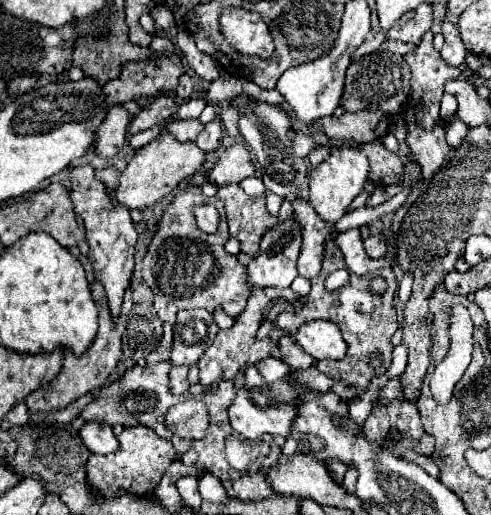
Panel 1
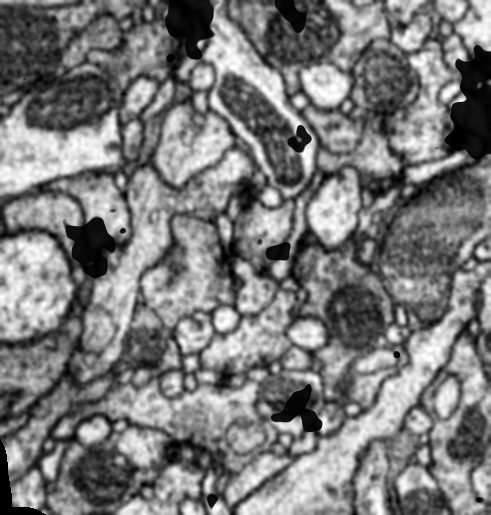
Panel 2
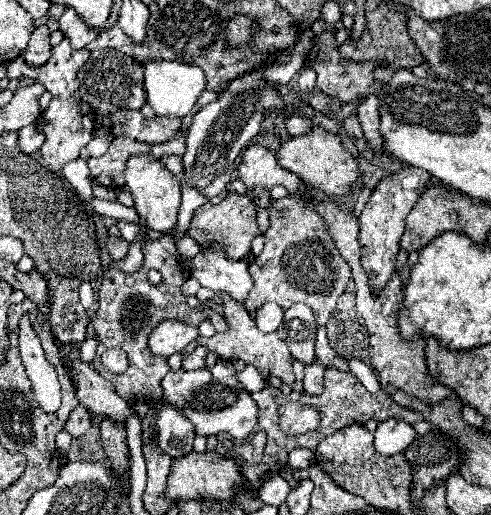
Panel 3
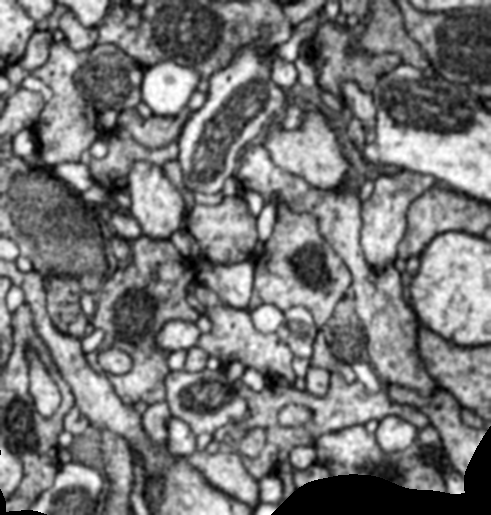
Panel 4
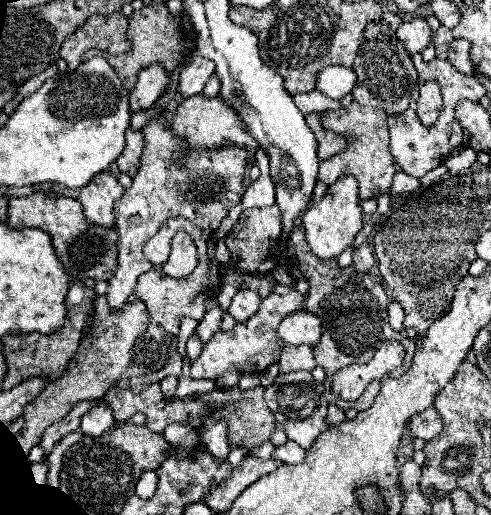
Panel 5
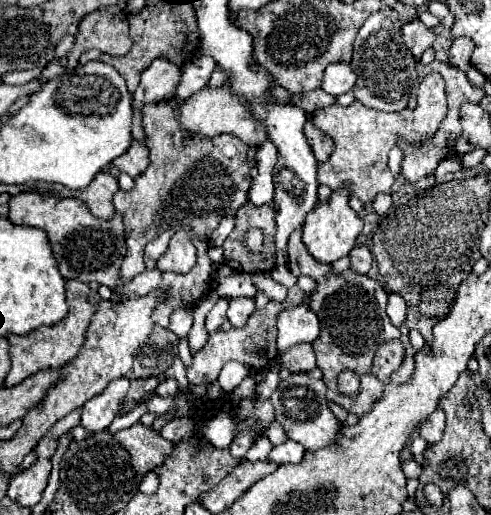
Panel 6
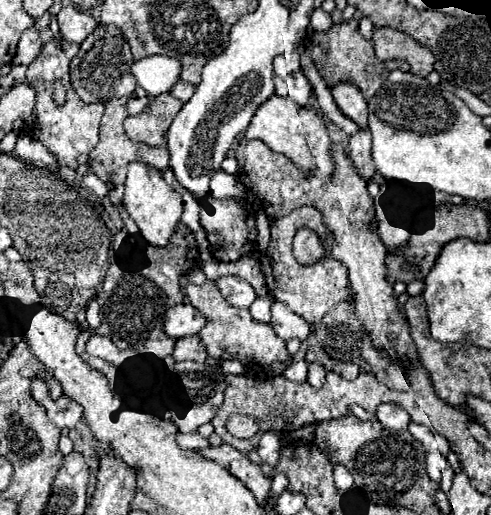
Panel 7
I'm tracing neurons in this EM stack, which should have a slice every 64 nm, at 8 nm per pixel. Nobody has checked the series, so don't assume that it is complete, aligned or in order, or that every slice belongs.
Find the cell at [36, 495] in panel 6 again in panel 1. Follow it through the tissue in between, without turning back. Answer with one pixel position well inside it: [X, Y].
[18, 507]

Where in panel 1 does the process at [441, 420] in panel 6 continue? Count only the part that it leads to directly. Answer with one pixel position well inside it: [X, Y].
[408, 421]

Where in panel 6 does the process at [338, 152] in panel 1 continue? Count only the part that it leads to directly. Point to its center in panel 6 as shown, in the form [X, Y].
[330, 232]

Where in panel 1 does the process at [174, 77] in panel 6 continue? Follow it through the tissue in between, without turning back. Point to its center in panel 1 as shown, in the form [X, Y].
[111, 137]

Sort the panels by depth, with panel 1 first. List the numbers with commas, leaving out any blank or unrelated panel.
1, 3, 4, 2, 7, 5, 6

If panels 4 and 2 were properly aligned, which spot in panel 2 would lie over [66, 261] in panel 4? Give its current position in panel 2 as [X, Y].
[424, 261]

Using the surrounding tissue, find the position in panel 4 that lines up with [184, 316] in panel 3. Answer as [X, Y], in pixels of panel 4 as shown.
[184, 316]

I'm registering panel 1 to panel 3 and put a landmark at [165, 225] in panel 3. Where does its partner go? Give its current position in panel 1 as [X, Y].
[325, 225]

